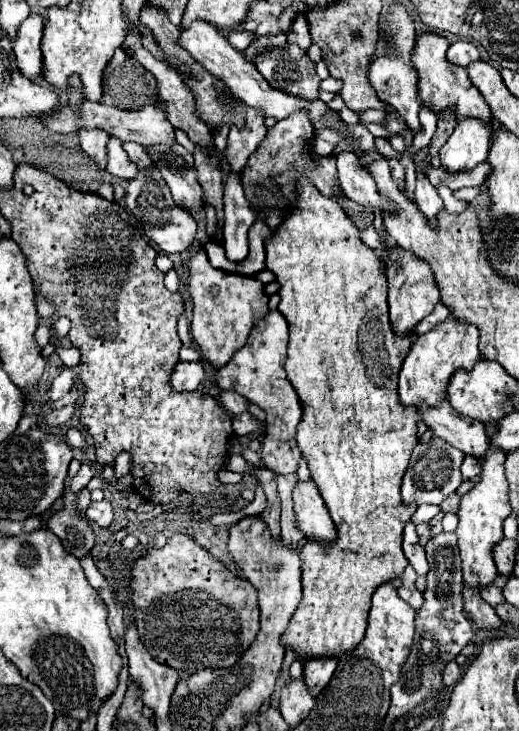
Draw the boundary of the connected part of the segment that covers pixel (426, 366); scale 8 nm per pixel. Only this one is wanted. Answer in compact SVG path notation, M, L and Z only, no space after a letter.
M448 318L446 322L434 326L434 330L418 336L412 342L410 354L406 356L400 370L398 398L402 406L414 406L414 408L440 406L442 400L446 398L452 374L458 370L472 370L472 366L478 362L478 338L480 334L476 326L462 324L456 318Z

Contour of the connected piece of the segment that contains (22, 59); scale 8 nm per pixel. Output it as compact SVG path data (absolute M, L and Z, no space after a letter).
M30 14L20 26L18 26L18 36L12 42L12 50L16 54L16 62L20 72L34 80L38 80L38 70L42 70L42 52L38 50L40 40L42 40L42 26L44 26L44 18L42 14Z

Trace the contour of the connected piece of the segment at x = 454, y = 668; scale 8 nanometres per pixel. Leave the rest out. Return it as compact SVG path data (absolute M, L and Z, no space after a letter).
M454 660L448 662L448 664L446 664L446 670L444 670L444 684L446 684L446 686L454 686L460 676L462 676L460 666L458 666Z

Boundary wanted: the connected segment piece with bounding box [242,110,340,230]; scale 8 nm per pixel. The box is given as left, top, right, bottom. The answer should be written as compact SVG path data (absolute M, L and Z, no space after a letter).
M302 110L294 112L294 114L290 114L290 118L276 122L268 130L264 140L256 148L256 152L250 156L246 170L242 172L242 186L246 190L246 196L254 204L258 216L266 220L270 230L274 230L286 218L290 202L296 196L298 178L306 176L316 184L316 188L324 196L340 198L340 196L336 196L336 184L338 184L336 162L330 156L326 156L326 158L318 156L314 152L312 142L314 142L314 128L310 126L310 118L306 118L306 114L302 114Z

